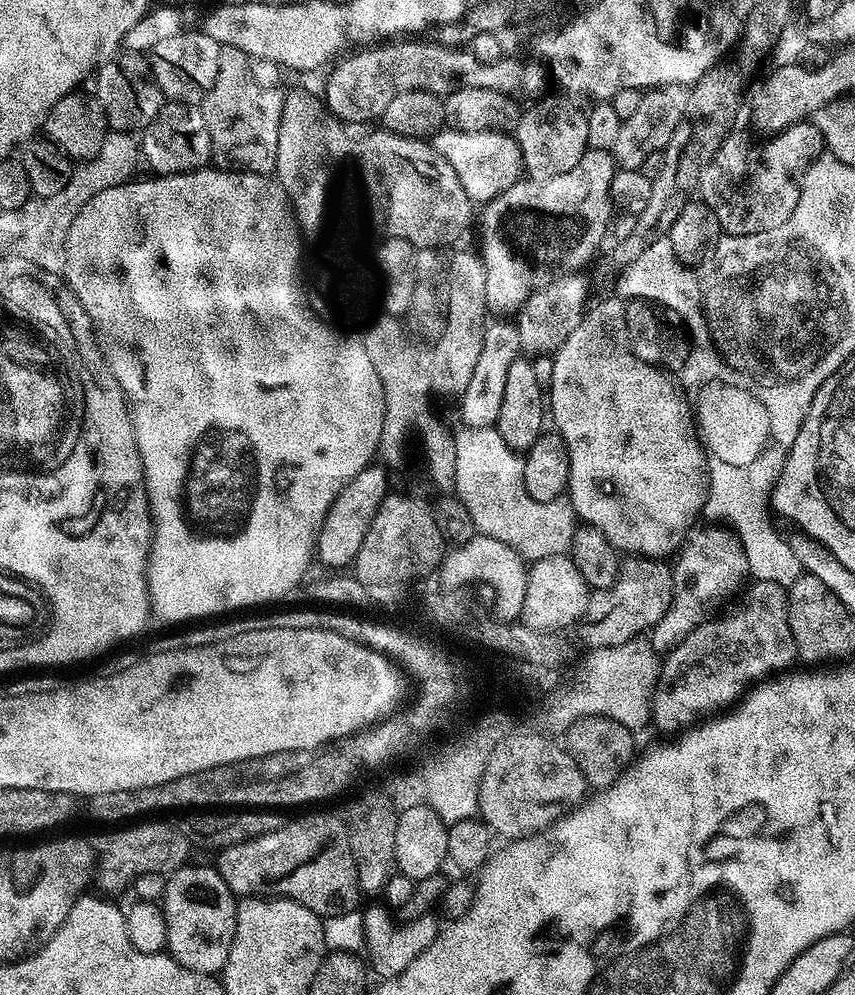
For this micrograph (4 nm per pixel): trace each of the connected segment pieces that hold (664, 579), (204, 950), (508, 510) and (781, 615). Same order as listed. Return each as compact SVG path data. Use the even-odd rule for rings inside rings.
M629 555L621 563L620 578L617 580L615 587L596 590L589 595L586 623L579 629L579 632L581 631L580 636L589 644L587 646L589 649L613 648L614 646L622 646L623 643L643 637L645 633L655 627L668 611L672 610L673 569L668 564L667 566L664 564L667 563L660 558Z
M189 862L177 872L172 873L164 881L164 899L162 907L166 918L167 951L183 966L207 976L223 973L226 958L230 954L230 946L234 942L236 929L236 906L238 897L236 893L222 882L215 867Z
M478 426L470 435L456 441L457 474L455 499L470 514L477 533L506 542L516 553L531 562L571 553L578 517L571 503L561 498L554 502L534 502L524 489L524 458L506 446L495 426Z
M755 581L753 588L740 600L740 605L725 616L717 615L708 619L696 629L690 630L670 652L663 657L660 665L660 677L652 699L652 724L654 728L668 734L676 732L695 722L707 712L716 712L719 708L728 708L732 700L743 694L744 688L736 681L736 676L744 680L748 672L780 672L792 663L797 663L796 643L790 634L788 621L788 593L774 582Z

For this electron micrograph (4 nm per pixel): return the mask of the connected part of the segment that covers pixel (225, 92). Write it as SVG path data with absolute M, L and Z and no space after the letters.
M223 46L218 58L218 78L202 101L206 130L210 130L212 143L211 163L225 172L253 172L259 176L272 176L278 162L278 126L282 118L285 89L280 88L281 69L274 62L254 58L246 50Z

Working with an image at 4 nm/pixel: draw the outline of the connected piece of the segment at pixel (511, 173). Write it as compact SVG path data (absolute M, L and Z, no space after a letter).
M441 130L431 137L430 145L454 170L466 198L483 206L498 198L510 186L521 183L524 163L515 135L507 132L454 132Z

